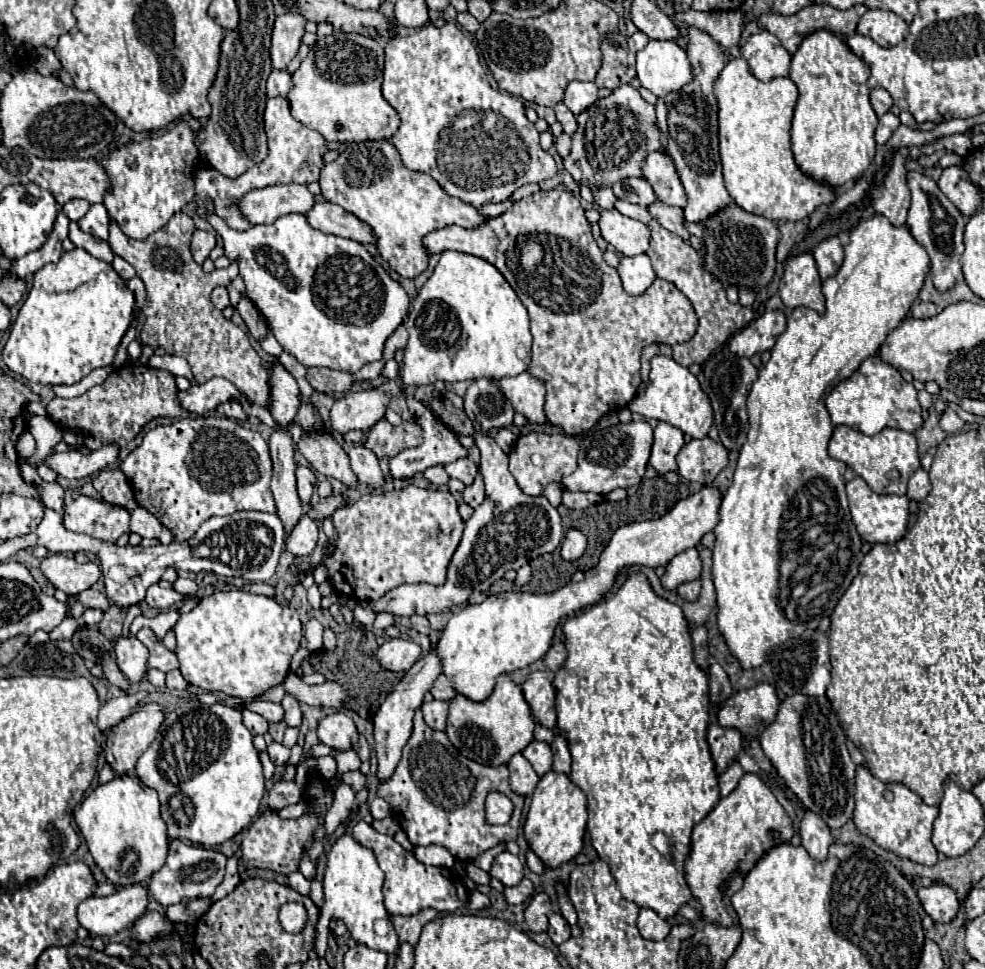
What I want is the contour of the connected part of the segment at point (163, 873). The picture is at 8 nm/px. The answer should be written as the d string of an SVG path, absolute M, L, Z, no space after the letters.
M174 840L170 844L166 864L150 878L148 892L164 908L168 908L172 904L180 904L182 900L210 898L214 894L216 886L224 878L224 868L226 868L226 856L224 854L220 854L216 850L210 850L210 848L186 844L182 840Z

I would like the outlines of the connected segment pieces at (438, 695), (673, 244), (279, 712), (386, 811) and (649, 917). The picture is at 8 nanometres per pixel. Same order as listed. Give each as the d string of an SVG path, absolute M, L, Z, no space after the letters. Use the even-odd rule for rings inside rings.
M440 674L440 676L436 678L436 682L434 682L434 686L432 686L430 692L432 692L432 696L434 696L436 700L452 700L452 698L456 696L452 684L448 682L448 678L446 678L444 674Z
M652 220L648 224L648 228L650 228L650 234L652 234L648 256L652 260L656 276L662 278L662 280L672 282L682 294L686 294L686 298L692 302L692 306L694 306L694 310L698 314L698 320L700 320L696 336L690 342L676 344L672 348L674 360L678 364L682 364L682 366L702 364L716 348L726 344L732 334L742 330L754 318L754 310L748 308L748 306L742 306L738 302L736 304L728 302L722 282L718 282L718 278L714 278L712 274L706 274L706 268L702 266L702 256L688 242L684 242L676 234L670 234L656 220Z
M252 700L250 704L246 704L248 710L264 716L270 724L272 722L280 722L282 716L284 716L284 710L280 704L274 704L274 702L268 702L268 700Z
M376 797L370 803L370 813L377 820L392 816L390 805L380 797Z
M642 908L640 910L640 916L638 916L638 930L644 938L650 938L650 940L664 940L670 932L670 924L660 918L654 910L650 908Z

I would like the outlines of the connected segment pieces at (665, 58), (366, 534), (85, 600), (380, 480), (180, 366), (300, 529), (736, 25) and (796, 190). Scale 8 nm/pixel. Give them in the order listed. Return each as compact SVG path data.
M650 40L646 48L636 52L636 72L642 86L658 98L680 90L694 78L686 50L674 40Z
M412 484L398 492L394 490L388 494L364 496L352 508L336 510L332 514L332 522L340 538L332 552L326 550L328 554L326 566L330 570L328 580L336 588L336 592L342 592L346 596L356 594L356 598L360 600L380 598L388 590L400 584L426 582L426 584L442 586L442 582L446 582L446 566L450 566L450 558L458 548L464 530L464 522L458 514L458 504L446 488L432 490L432 488L418 488Z
M92 588L84 590L82 594L78 594L78 596L76 596L76 600L78 600L78 602L82 602L84 606L88 606L88 608L98 608L98 610L102 610L102 612L106 612L106 610L110 608L108 598L106 598L102 592L92 590Z
M362 444L360 446L354 446L350 452L348 452L348 458L350 458L350 464L352 464L352 470L358 478L360 484L372 488L372 490L378 490L382 488L384 484L384 476L382 476L382 470L378 466L378 460L376 456L364 448Z
M168 354L166 356L152 356L150 366L166 370L172 376L184 376L184 378L192 380L192 370L190 370L188 362L184 358L180 358L180 356L168 356Z
M302 516L300 522L296 524L296 528L292 530L288 542L286 542L286 550L292 552L294 556L308 556L312 554L312 550L316 548L318 542L318 526L310 516Z
M686 10L678 14L678 22L688 22L702 32L708 32L722 48L734 48L738 46L740 34L744 30L744 12L732 10L732 12L696 12Z
M732 58L720 72L714 94L720 106L718 136L724 184L736 206L774 222L798 222L808 218L816 208L834 204L836 190L804 174L794 160L790 126L798 88L790 78L762 82L750 72L744 58Z

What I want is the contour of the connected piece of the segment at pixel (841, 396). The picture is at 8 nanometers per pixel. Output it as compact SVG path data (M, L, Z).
M878 356L868 358L848 380L840 382L828 394L826 408L834 426L844 424L868 436L878 434L882 428L900 428L914 432L922 424L922 408L916 398L916 388L906 382L894 366L886 364Z

